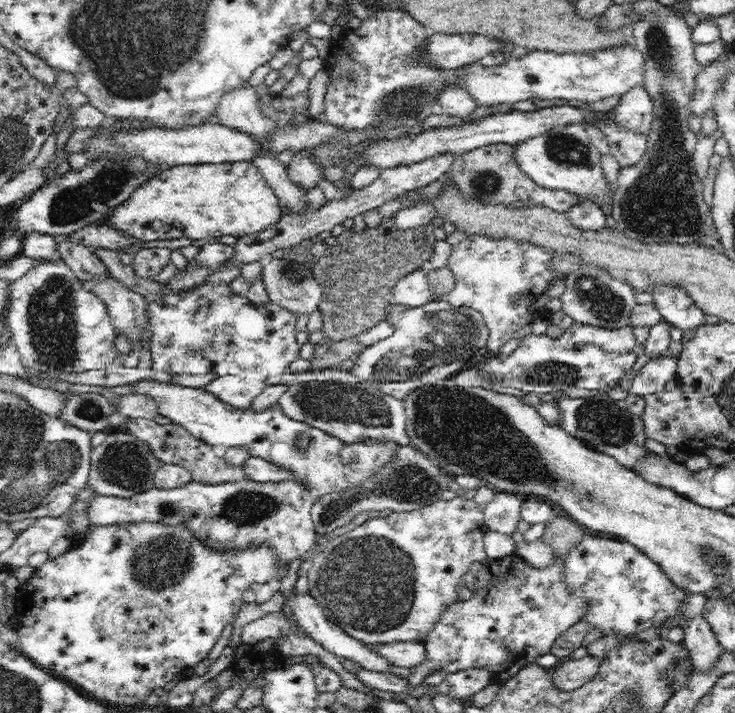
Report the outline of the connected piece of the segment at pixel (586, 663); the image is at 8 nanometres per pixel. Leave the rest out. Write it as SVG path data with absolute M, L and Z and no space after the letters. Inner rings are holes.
M586 654L579 660L567 660L555 669L556 683L564 690L575 689L584 686L587 682L594 680L600 672L602 660L596 654Z

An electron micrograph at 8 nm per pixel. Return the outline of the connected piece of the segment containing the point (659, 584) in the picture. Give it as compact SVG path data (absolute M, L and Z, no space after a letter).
M589 533L567 558L568 583L582 591L590 602L591 610L587 621L596 625L597 634L620 634L623 641L630 640L642 630L657 626L660 622L674 617L680 606L684 590L673 585L673 582L660 570L648 555L636 546L619 540L612 540Z

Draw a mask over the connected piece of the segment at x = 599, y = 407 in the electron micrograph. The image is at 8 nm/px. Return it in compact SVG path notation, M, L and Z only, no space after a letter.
M597 394L586 398L556 396L552 398L552 402L559 410L559 425L570 436L583 440L586 448L608 454L631 469L634 466L634 460L645 455L643 419L628 411L626 401L614 400L610 395Z

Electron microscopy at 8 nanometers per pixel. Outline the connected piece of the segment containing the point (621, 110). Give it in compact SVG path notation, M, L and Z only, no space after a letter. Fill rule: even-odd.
M638 83L626 91L613 113L622 124L639 129L647 135L649 122L652 120L652 105L643 83Z

